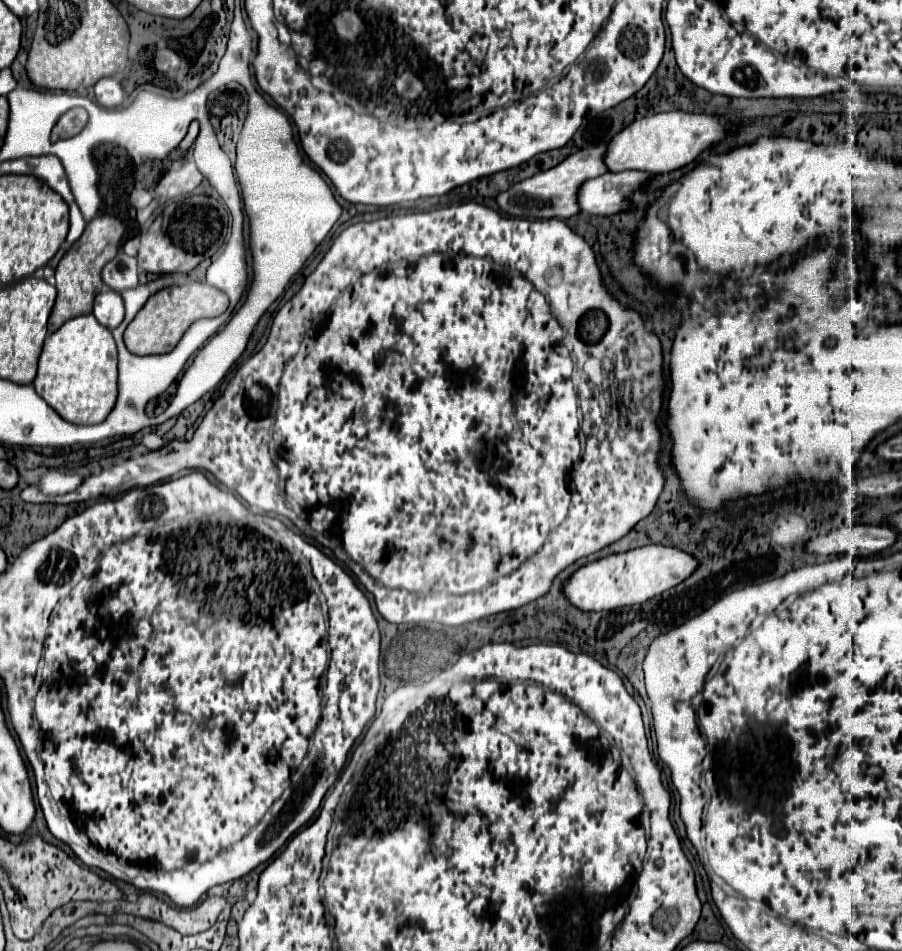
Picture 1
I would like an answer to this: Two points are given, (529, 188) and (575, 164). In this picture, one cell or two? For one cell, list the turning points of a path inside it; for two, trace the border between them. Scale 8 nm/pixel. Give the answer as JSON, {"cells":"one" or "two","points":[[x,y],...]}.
{"cells":"one","points":[[553,177]]}

